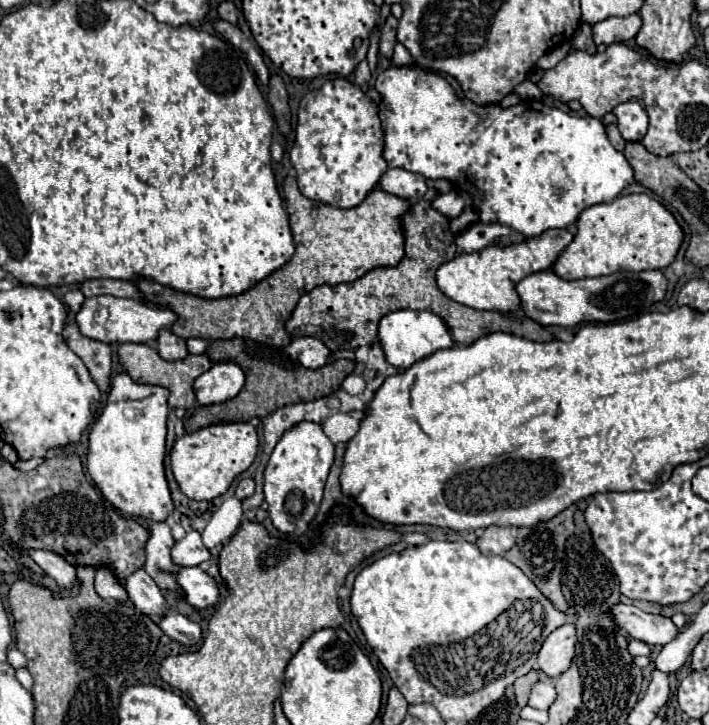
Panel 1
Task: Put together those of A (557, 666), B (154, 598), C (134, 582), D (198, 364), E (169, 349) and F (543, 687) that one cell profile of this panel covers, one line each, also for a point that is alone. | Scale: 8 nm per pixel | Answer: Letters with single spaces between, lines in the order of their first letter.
A
B C
D
E
F

